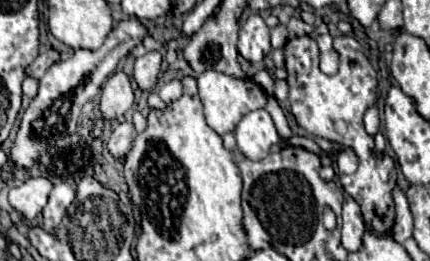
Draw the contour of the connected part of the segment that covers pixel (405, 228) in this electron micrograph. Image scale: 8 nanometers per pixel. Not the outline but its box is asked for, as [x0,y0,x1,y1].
[391,187,413,244]

